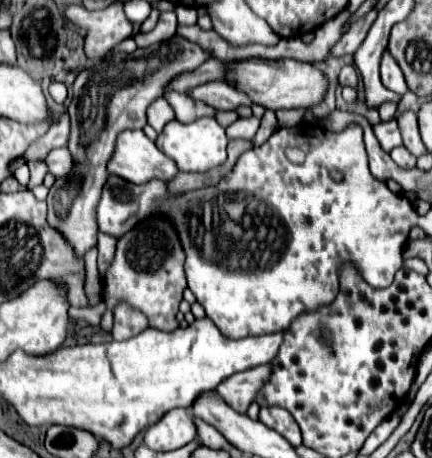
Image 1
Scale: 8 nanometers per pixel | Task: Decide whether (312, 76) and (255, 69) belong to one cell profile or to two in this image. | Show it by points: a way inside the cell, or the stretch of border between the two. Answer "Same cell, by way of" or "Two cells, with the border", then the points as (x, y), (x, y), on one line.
Same cell, by way of (283, 77)

